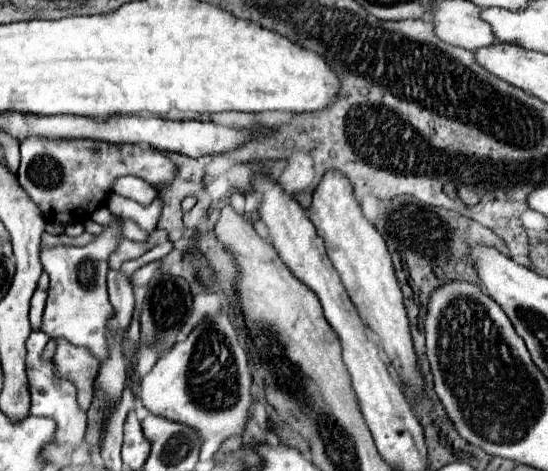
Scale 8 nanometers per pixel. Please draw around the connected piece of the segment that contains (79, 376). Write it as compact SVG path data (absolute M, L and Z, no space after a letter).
M57 338L57 350L53 356L55 374L59 378L67 378L77 388L77 404L85 412L93 400L93 380L99 372L101 362L87 350L67 340Z

